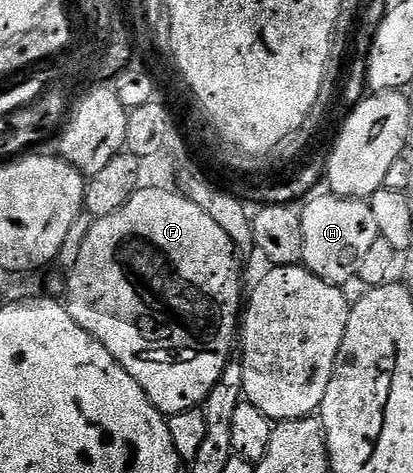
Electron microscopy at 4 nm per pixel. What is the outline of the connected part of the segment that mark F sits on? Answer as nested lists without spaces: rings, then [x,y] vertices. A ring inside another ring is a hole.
[[[139,188],[132,194],[130,201],[118,209],[118,213],[110,213],[106,217],[95,220],[93,227],[86,234],[86,239],[79,250],[78,261],[67,272],[66,306],[70,317],[86,329],[118,362],[142,385],[142,393],[150,397],[150,401],[166,417],[174,413],[197,410],[205,404],[214,385],[222,377],[229,360],[233,358],[232,346],[238,343],[238,328],[242,323],[242,295],[240,299],[240,263],[235,245],[226,237],[226,232],[210,213],[202,213],[194,201],[180,194],[179,190],[166,188]]]

